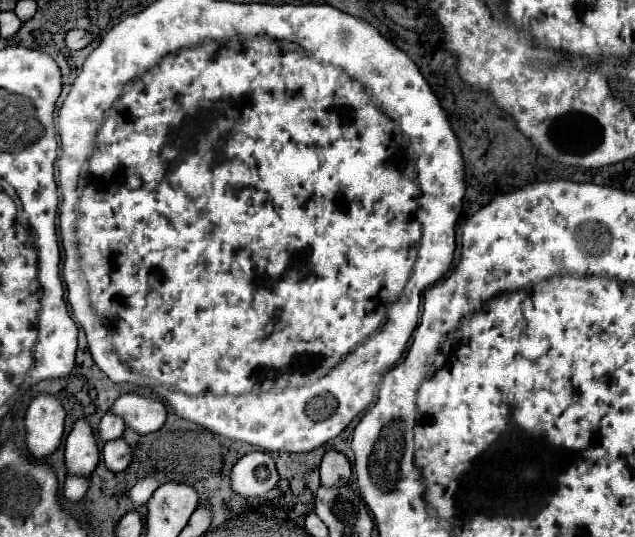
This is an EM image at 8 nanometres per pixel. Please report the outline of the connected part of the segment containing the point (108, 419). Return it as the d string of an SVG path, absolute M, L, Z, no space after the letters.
M108 411L102 421L100 421L100 427L98 427L98 435L102 441L112 441L112 439L118 439L122 433L124 433L124 419L120 419L118 415L114 415L112 411Z

